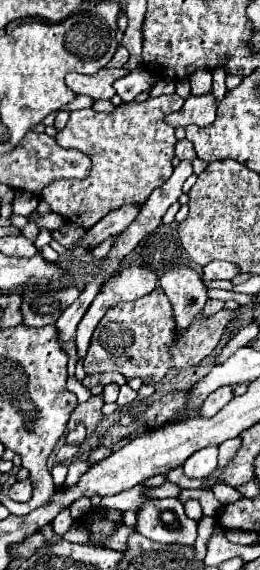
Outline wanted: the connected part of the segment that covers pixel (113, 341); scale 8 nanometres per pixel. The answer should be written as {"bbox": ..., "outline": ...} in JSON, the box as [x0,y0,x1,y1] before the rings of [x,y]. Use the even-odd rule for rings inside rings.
{"bbox":[84,288,234,384],"outline":[[[158,288],[152,294],[138,298],[134,302],[122,302],[106,312],[94,330],[88,354],[84,358],[86,374],[116,370],[130,378],[142,378],[146,384],[160,382],[172,368],[188,368],[200,364],[218,344],[224,326],[234,316],[234,312],[220,310],[218,314],[204,320],[200,314],[190,324],[180,340],[174,340],[174,316],[166,294]]]}

